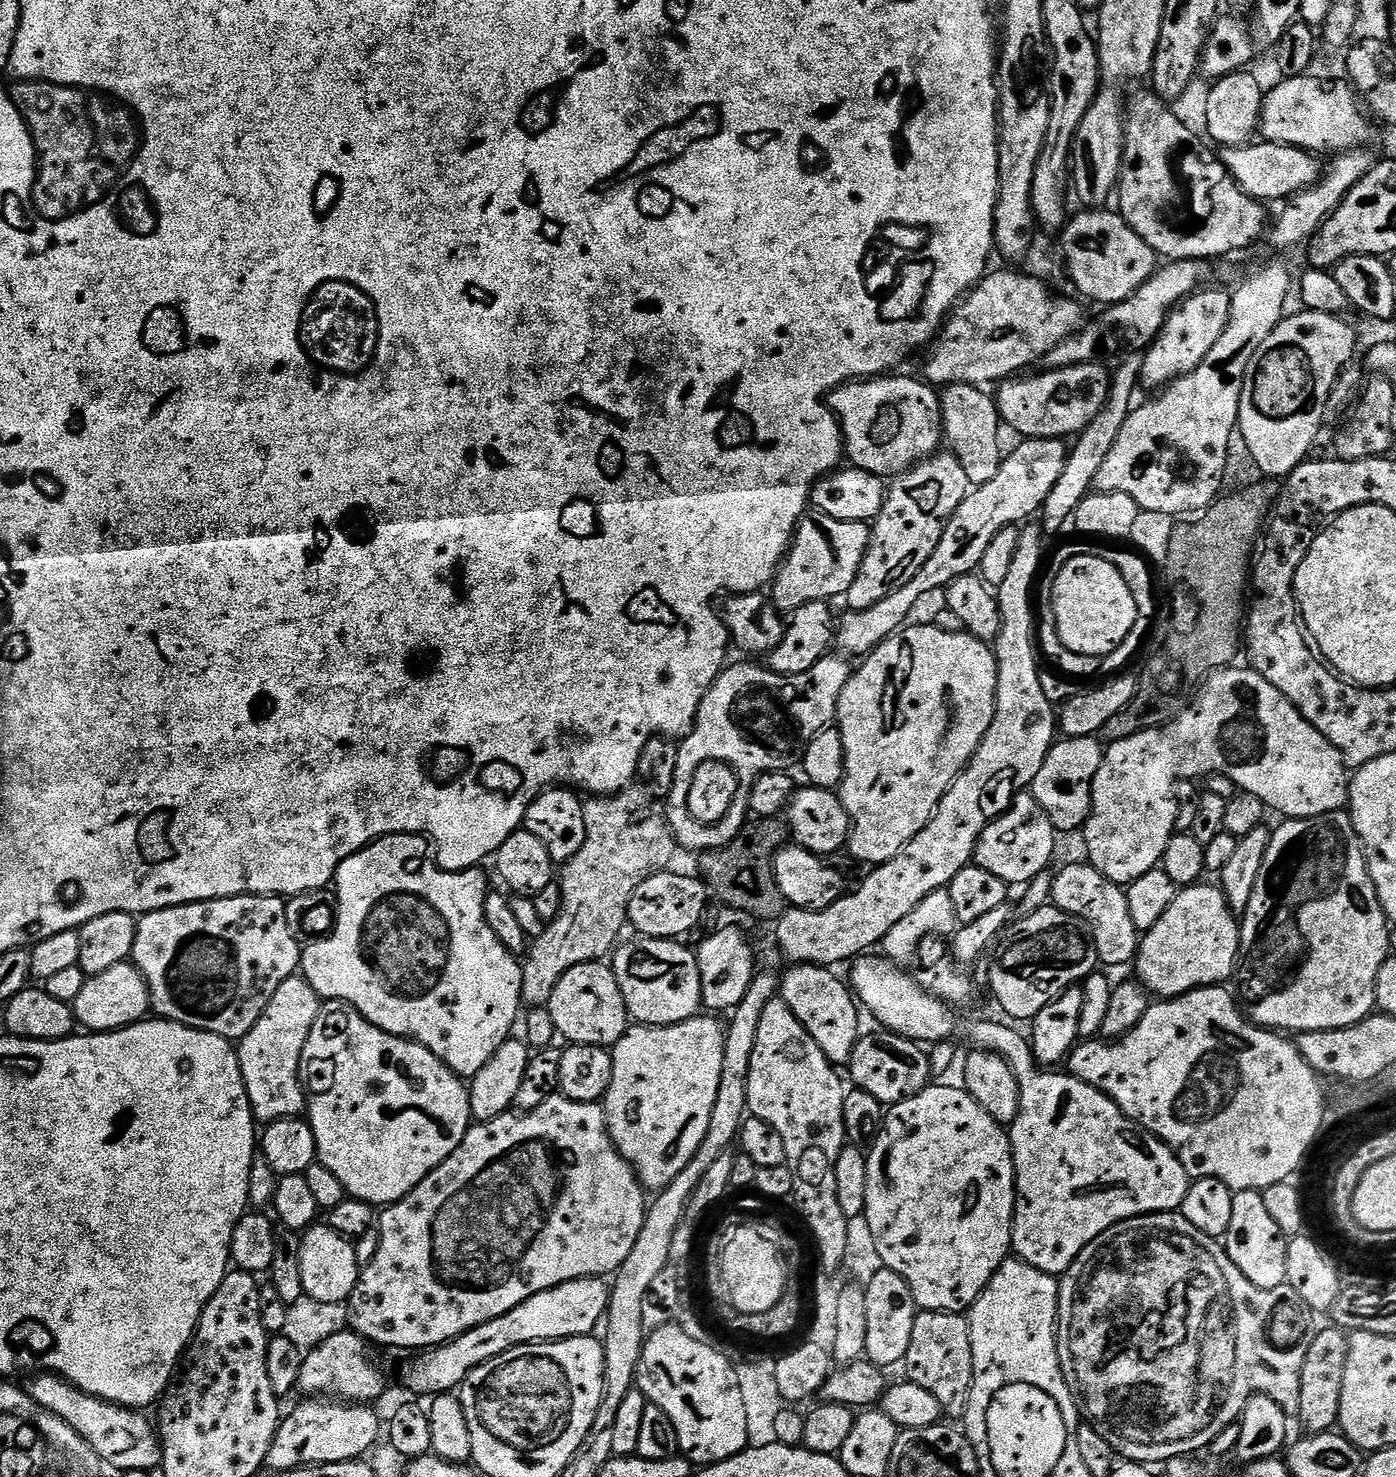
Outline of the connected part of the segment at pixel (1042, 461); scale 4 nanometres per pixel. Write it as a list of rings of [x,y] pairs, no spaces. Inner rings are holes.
[[[1021,439],[1021,444],[1013,452],[1009,451],[1000,463],[998,474],[990,478],[990,482],[975,485],[968,497],[954,510],[948,524],[942,530],[942,538],[938,538],[938,546],[934,546],[934,554],[926,558],[926,566],[906,582],[894,594],[882,598],[882,602],[874,602],[870,610],[854,612],[845,611],[845,616],[838,620],[834,632],[834,644],[845,657],[863,658],[873,652],[883,640],[895,636],[901,628],[909,623],[908,615],[920,604],[920,596],[928,596],[931,592],[947,589],[958,578],[975,573],[982,562],[982,554],[990,547],[994,534],[1003,528],[1020,526],[1043,509],[1050,490],[1054,490],[1054,482],[1058,482],[1062,470],[1068,461],[1069,445],[1063,439]]]

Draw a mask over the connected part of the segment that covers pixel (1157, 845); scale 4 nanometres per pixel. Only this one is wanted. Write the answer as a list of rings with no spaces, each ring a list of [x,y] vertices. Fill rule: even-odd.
[[[1229,666],[1221,671],[1212,672],[1203,681],[1200,689],[1204,689],[1201,690],[1200,697],[1192,705],[1188,704],[1175,719],[1172,719],[1163,727],[1148,728],[1130,738],[1123,738],[1121,741],[1107,745],[1102,766],[1098,770],[1098,774],[1094,774],[1092,813],[1089,814],[1088,820],[1082,829],[1084,844],[1088,847],[1087,863],[1104,873],[1107,880],[1113,880],[1118,885],[1127,886],[1134,883],[1138,878],[1142,878],[1142,874],[1150,874],[1150,870],[1158,867],[1166,854],[1166,846],[1172,841],[1172,837],[1177,831],[1176,785],[1181,782],[1199,781],[1199,776],[1204,776],[1203,778],[1214,776],[1230,778],[1230,782],[1234,782],[1239,791],[1249,792],[1254,798],[1258,798],[1264,803],[1265,809],[1272,811],[1273,808],[1274,811],[1281,812],[1281,817],[1284,818],[1305,820],[1311,816],[1325,816],[1327,812],[1339,812],[1345,807],[1348,799],[1348,784],[1346,783],[1346,776],[1344,780],[1346,765],[1340,751],[1317,728],[1310,726],[1310,722],[1306,722],[1306,718],[1301,712],[1277,688],[1270,686],[1270,682],[1266,682],[1266,678],[1262,678],[1262,674],[1253,672],[1251,667],[1248,666],[1238,667]]]

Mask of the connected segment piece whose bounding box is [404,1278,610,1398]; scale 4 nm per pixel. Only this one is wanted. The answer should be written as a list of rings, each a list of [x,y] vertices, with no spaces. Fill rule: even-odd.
[[[589,1278],[587,1280],[571,1280],[566,1282],[562,1286],[554,1286],[550,1290],[546,1290],[542,1294],[534,1294],[534,1298],[526,1298],[526,1302],[522,1302],[518,1306],[514,1306],[514,1310],[510,1310],[506,1314],[502,1314],[502,1318],[494,1318],[490,1322],[486,1322],[482,1326],[478,1326],[474,1330],[470,1330],[466,1334],[462,1334],[457,1338],[457,1340],[451,1340],[449,1344],[442,1344],[439,1348],[430,1348],[424,1351],[421,1351],[419,1354],[413,1355],[416,1356],[408,1365],[404,1368],[404,1384],[413,1392],[416,1396],[425,1396],[425,1398],[431,1398],[433,1396],[439,1396],[441,1394],[451,1393],[453,1390],[459,1389],[460,1385],[464,1383],[464,1380],[471,1374],[475,1368],[482,1366],[486,1362],[490,1362],[494,1358],[498,1358],[502,1354],[506,1354],[512,1348],[517,1348],[523,1344],[542,1344],[545,1342],[551,1342],[553,1340],[568,1340],[571,1336],[591,1336],[597,1330],[596,1327],[601,1327],[602,1321],[605,1319],[607,1310],[608,1310],[608,1301],[610,1299],[610,1288],[603,1279],[600,1278]]]

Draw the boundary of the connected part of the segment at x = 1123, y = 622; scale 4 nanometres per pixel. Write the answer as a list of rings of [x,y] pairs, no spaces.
[[[1081,554],[1076,556],[1056,576],[1052,591],[1052,605],[1058,638],[1074,654],[1079,656],[1105,657],[1114,649],[1124,644],[1130,633],[1137,631],[1136,618],[1140,615],[1134,594],[1130,594],[1130,586],[1126,586],[1126,578],[1110,562],[1106,562],[1100,554]]]

